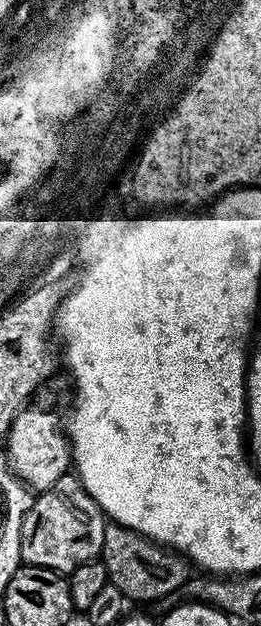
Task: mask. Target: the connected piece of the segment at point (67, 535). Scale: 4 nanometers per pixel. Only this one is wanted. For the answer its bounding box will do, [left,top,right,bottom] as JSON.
[20,472,106,575]

